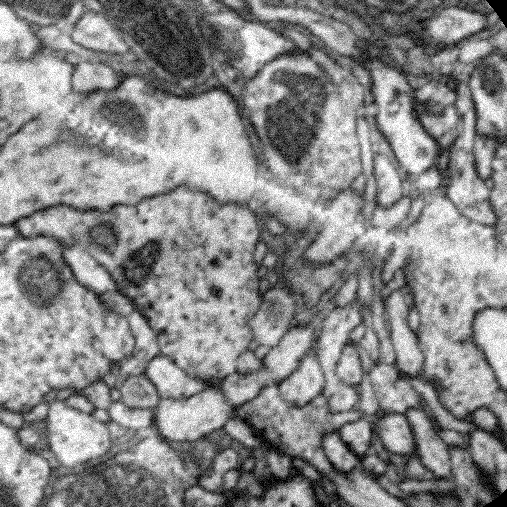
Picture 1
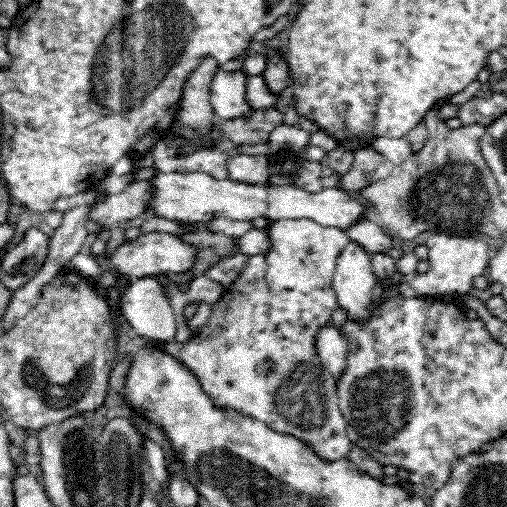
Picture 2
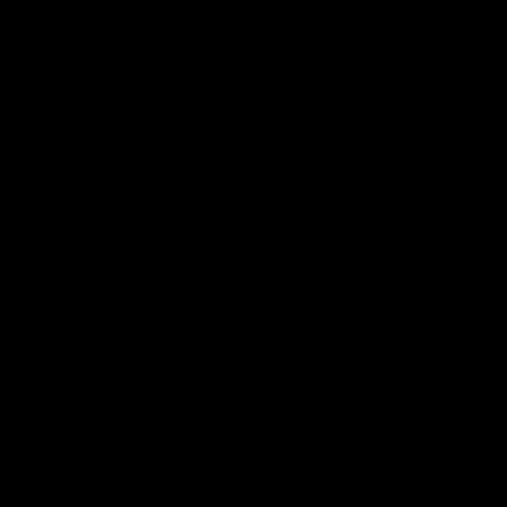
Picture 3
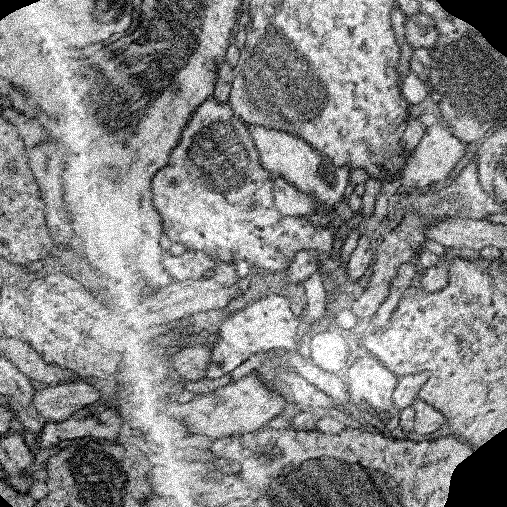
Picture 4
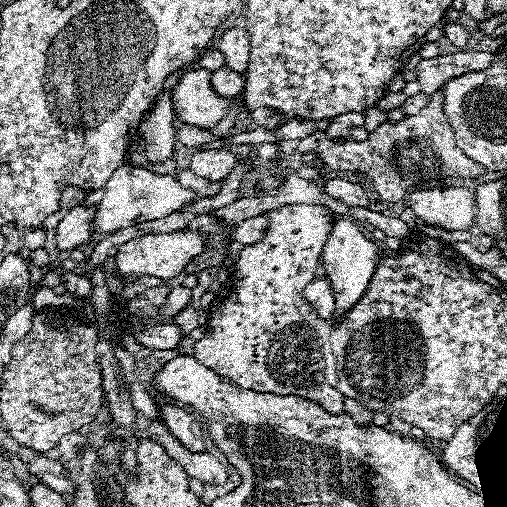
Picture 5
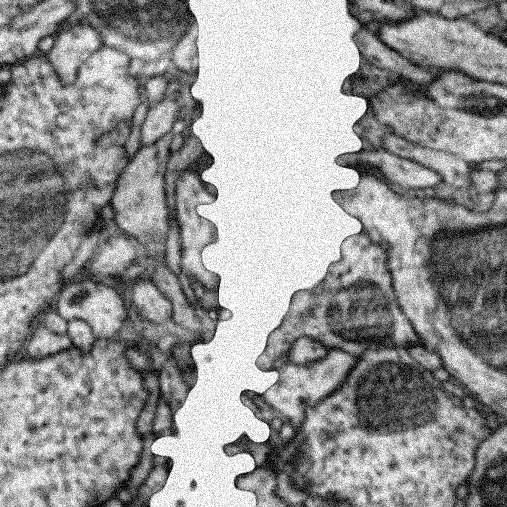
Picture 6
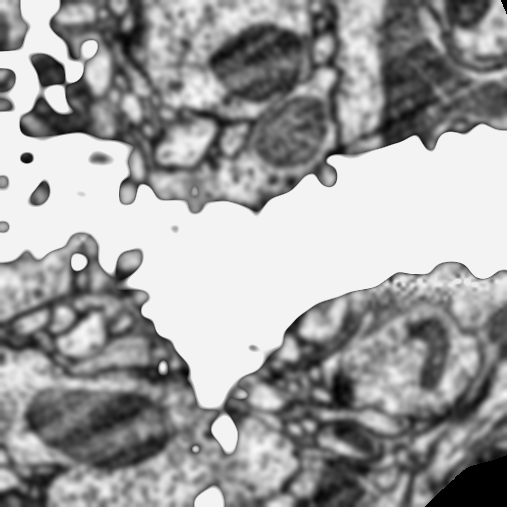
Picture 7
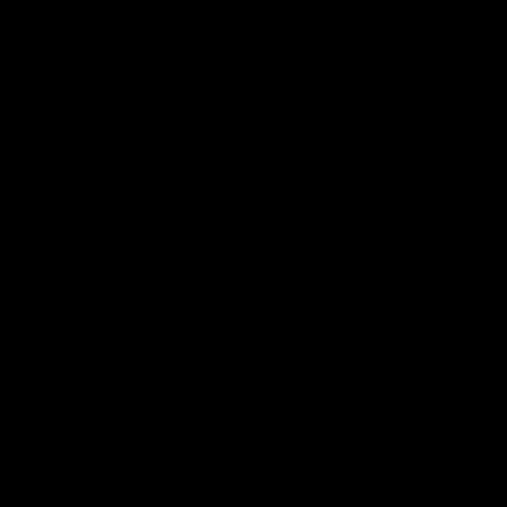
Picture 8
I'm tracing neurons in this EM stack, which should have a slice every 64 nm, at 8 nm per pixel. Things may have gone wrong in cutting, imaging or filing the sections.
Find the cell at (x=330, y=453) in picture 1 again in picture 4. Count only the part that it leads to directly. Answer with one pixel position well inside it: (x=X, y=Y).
(x=426, y=419)

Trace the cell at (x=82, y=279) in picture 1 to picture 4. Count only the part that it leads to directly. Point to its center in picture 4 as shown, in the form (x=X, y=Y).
(x=290, y=200)

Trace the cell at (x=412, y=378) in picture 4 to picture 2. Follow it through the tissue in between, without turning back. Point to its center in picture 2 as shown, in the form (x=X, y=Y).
(x=259, y=96)

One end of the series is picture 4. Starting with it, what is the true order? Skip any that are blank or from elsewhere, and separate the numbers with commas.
4, 6, 5, 7, 2, 1

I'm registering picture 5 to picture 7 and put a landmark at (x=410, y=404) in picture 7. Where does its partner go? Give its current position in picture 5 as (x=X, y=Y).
(x=15, y=372)

